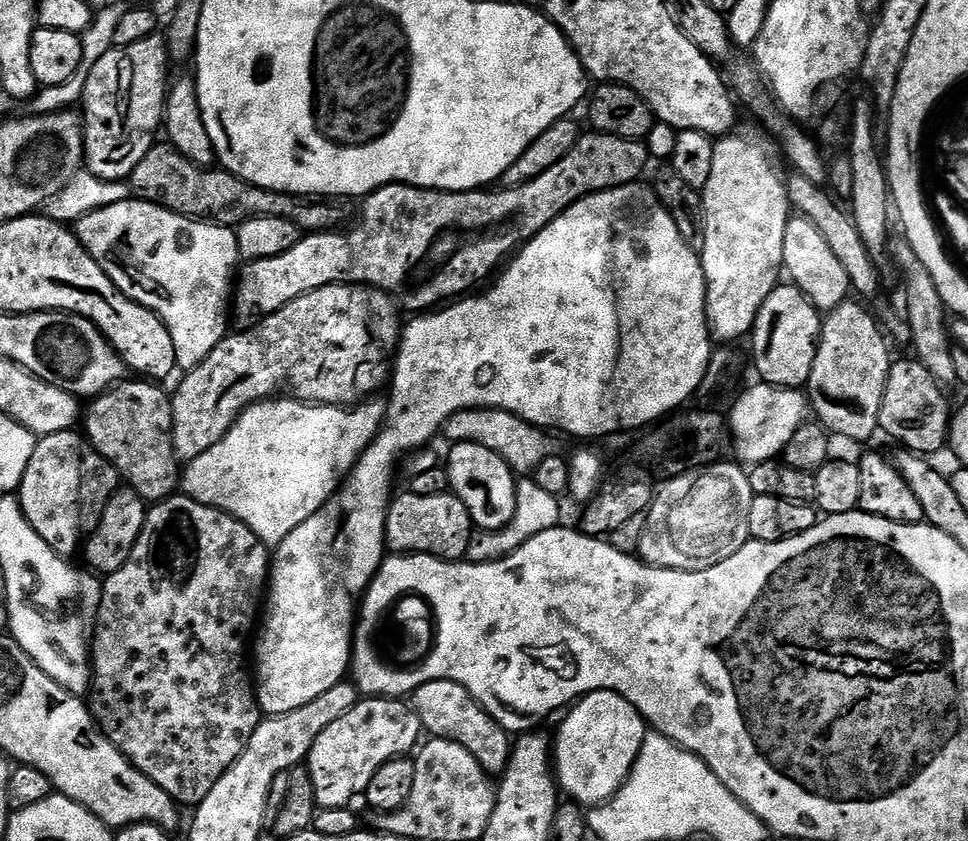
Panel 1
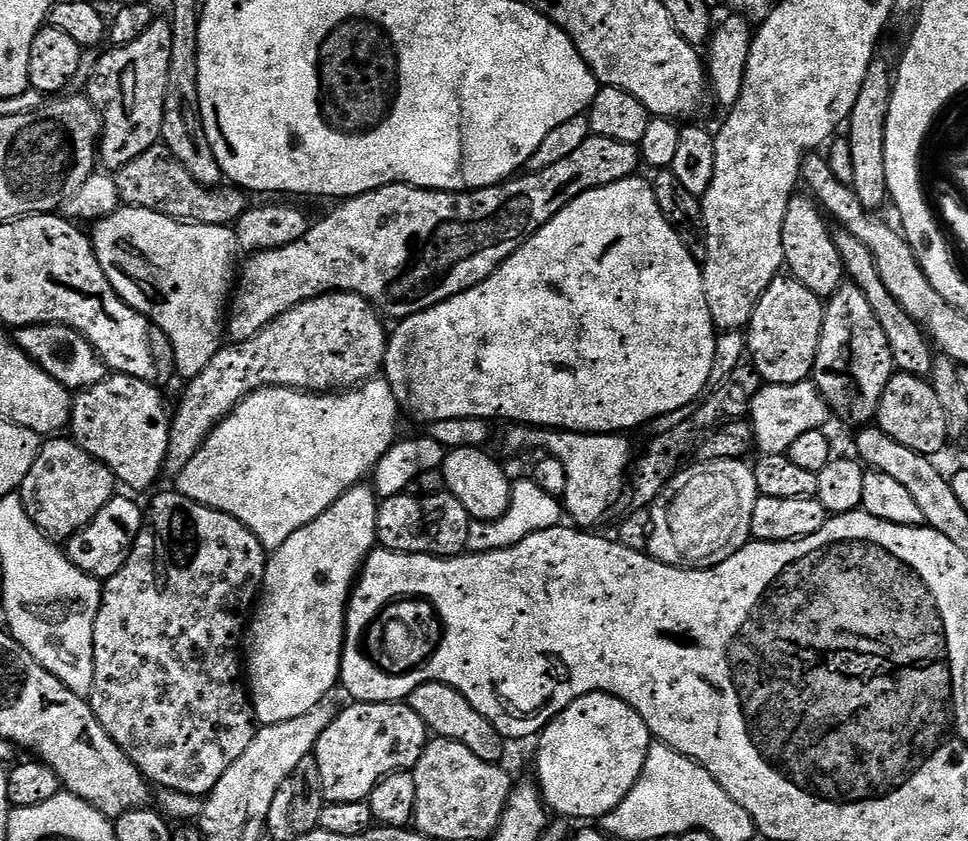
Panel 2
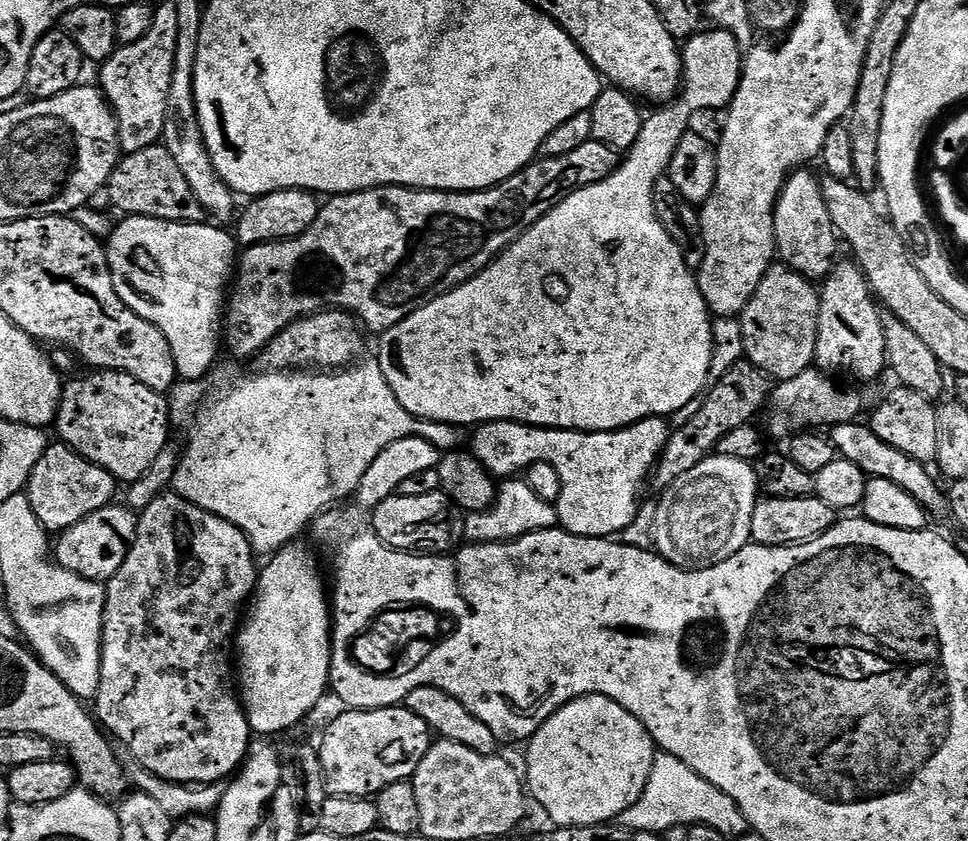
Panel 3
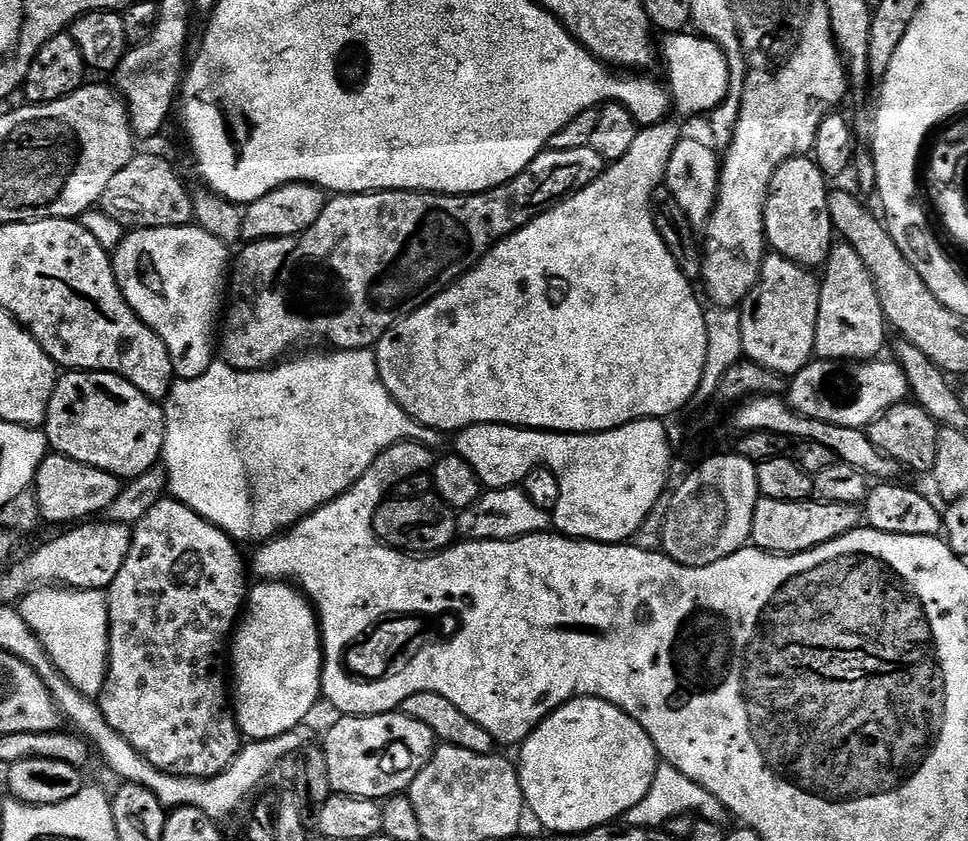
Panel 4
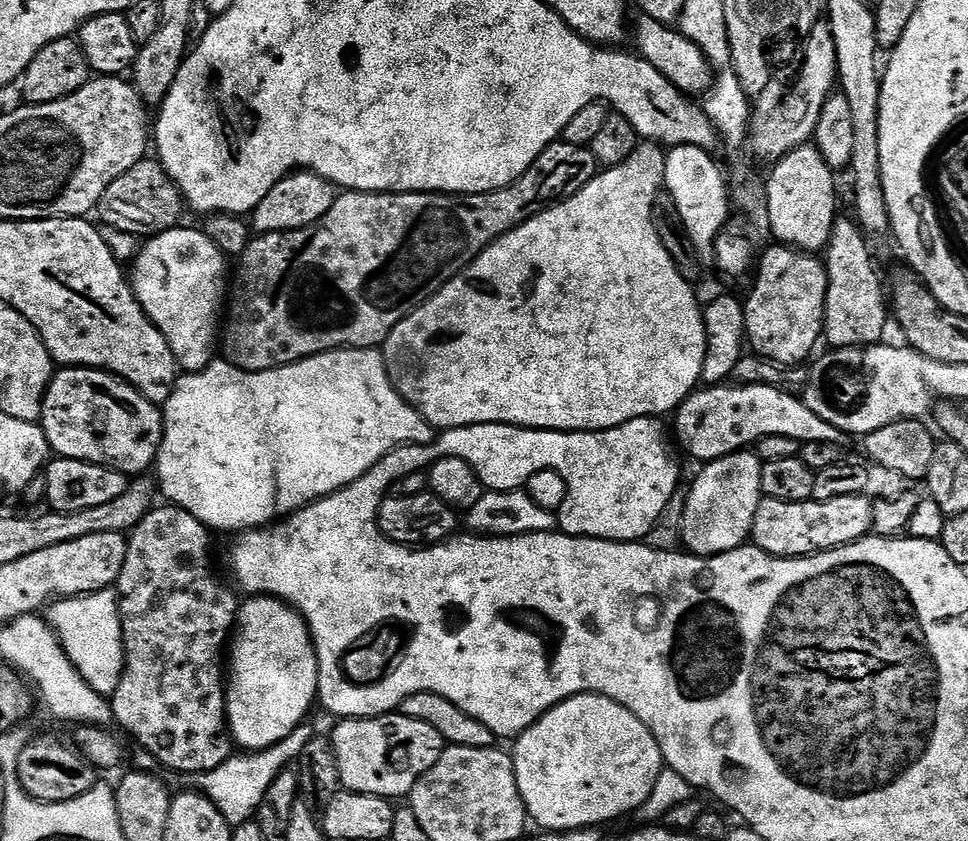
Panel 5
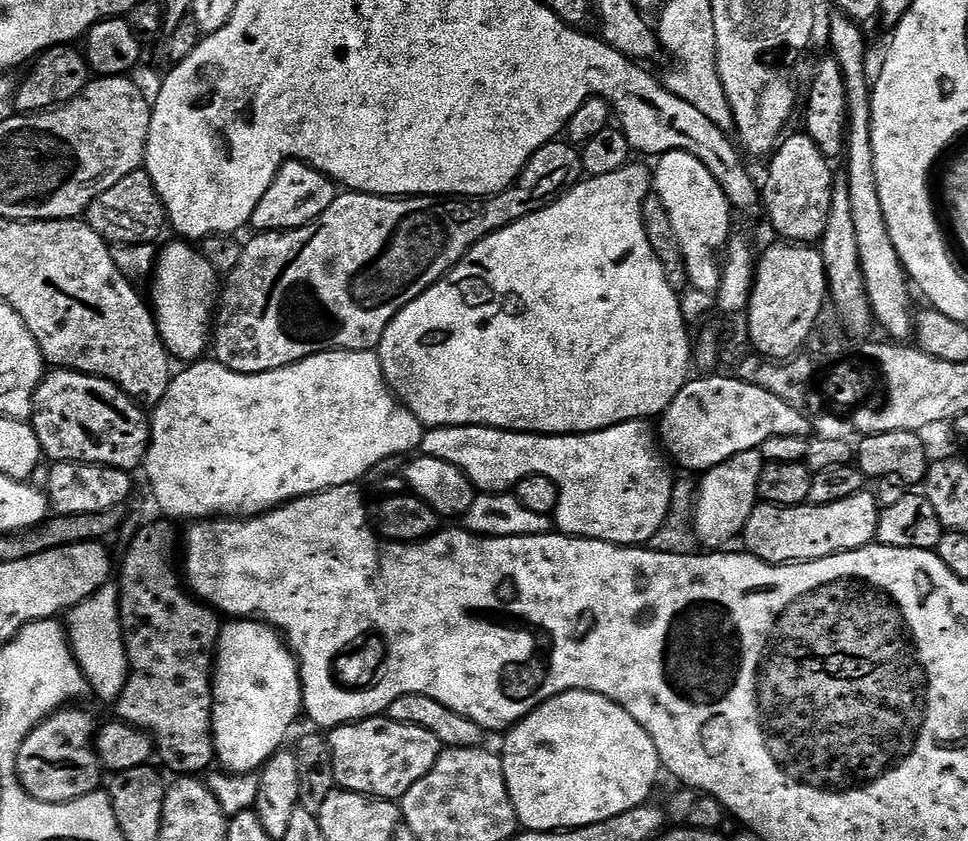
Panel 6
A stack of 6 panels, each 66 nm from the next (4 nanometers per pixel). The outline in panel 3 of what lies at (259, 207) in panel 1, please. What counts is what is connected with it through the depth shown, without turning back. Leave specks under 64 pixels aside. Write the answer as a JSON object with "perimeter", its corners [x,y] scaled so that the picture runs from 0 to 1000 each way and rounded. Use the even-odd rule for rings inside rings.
{"perimeter":[[[162,169],[151,178],[133,181],[121,195],[110,226],[116,235],[115,246],[128,257],[150,257],[185,266],[210,266],[213,262],[211,246],[200,235],[196,216],[184,202],[184,193],[176,188],[176,178]]]}

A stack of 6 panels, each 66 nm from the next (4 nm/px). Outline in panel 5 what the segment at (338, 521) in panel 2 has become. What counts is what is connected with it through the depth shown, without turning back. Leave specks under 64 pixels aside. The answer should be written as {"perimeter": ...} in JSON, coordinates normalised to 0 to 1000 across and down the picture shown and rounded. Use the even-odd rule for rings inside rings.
{"perimeter":[[[257,707],[255,710],[255,712],[256,712],[256,715],[254,715],[253,718],[251,715],[251,717],[249,717],[247,719],[246,727],[244,729],[244,741],[242,743],[242,755],[239,757],[239,761],[238,761],[238,779],[235,781],[235,785],[233,785],[233,845],[236,849],[236,869],[239,874],[241,881],[243,881],[243,883],[245,886],[247,886],[247,888],[249,885],[249,887],[250,887],[249,891],[255,892],[257,895],[262,895],[262,894],[269,894],[269,893],[273,892],[274,889],[279,889],[287,882],[291,882],[291,880],[293,878],[295,878],[296,874],[300,874],[300,872],[302,869],[304,869],[304,867],[306,864],[308,864],[312,860],[315,860],[317,851],[314,851],[314,850],[316,850],[317,847],[321,844],[322,837],[323,837],[323,842],[324,842],[324,836],[327,834],[327,830],[329,830],[329,819],[331,817],[331,798],[329,797],[329,782],[326,781],[326,771],[322,766],[322,753],[319,751],[319,749],[318,749],[318,741],[316,738],[314,738],[314,734],[311,732],[310,729],[307,728],[306,724],[303,723],[301,718],[295,718],[295,717],[293,717],[292,713],[286,713],[285,710],[283,710],[283,709]]]}

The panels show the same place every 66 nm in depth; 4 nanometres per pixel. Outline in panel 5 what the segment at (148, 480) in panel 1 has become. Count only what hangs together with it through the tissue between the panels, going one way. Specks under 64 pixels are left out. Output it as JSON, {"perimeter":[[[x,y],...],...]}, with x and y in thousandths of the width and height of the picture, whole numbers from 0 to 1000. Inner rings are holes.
{"perimeter":[[[63,436],[50,457],[39,503],[48,516],[51,534],[59,543],[104,552],[127,561],[133,568],[144,567],[160,553],[165,528],[169,524],[168,489],[123,447],[102,438]]]}

